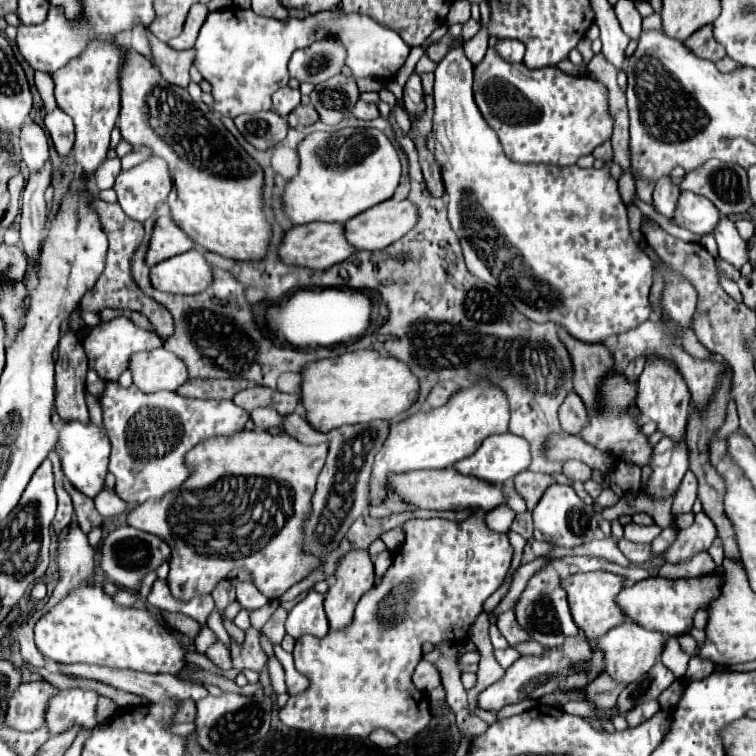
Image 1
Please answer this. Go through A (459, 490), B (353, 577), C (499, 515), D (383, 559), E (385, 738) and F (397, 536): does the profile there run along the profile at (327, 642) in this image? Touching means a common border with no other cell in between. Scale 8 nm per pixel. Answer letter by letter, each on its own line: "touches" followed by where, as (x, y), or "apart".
A: touches (479, 507)
B: touches (355, 608)
C: touches (491, 529)
D: touches (388, 567)
E: touches (392, 734)
F: touches (402, 541)

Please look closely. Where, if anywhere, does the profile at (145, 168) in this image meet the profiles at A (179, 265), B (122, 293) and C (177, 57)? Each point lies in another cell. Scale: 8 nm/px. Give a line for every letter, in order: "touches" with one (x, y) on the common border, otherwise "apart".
A: apart
B: touches (127, 214)
C: apart

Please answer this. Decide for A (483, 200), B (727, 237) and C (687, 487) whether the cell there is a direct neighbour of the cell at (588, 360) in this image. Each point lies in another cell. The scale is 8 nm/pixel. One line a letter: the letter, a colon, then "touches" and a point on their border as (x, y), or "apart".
A: touches (577, 338)
B: apart
C: apart

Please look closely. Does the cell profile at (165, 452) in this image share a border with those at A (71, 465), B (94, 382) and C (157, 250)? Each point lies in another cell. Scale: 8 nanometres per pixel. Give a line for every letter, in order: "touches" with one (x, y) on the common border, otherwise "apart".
A: touches (110, 447)
B: touches (103, 392)
C: apart

